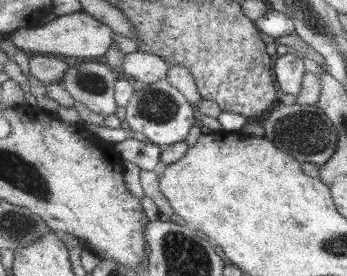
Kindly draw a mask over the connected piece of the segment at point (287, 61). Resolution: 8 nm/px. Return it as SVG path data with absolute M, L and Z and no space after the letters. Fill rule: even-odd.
M290 52L281 57L276 56L274 72L284 94L293 95L295 98L301 94L307 71L299 53Z

